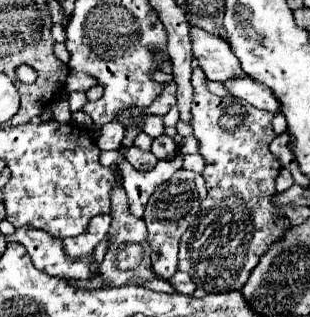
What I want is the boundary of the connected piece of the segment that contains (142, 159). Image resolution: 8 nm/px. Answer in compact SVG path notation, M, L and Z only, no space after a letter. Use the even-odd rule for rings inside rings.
M136 145L126 147L124 157L126 157L138 171L150 171L150 169L154 169L156 163L158 163L158 159L156 159L150 151L142 151L142 149L138 149Z

